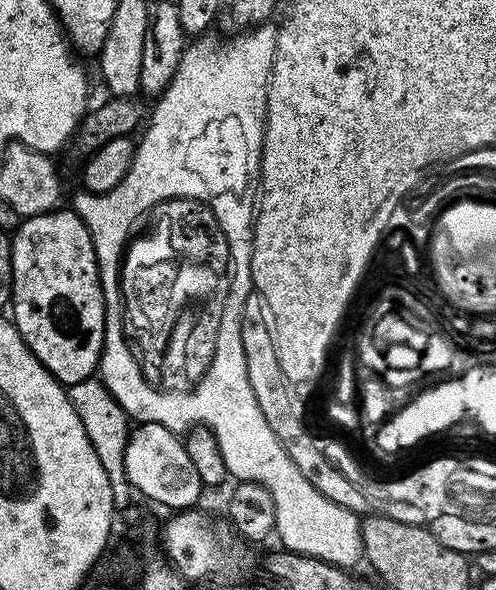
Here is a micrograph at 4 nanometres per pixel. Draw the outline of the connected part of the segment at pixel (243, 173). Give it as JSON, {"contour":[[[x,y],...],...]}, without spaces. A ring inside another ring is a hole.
{"contour":[[[266,21],[256,24],[247,32],[237,33],[237,36],[229,41],[211,39],[209,35],[192,40],[181,54],[175,77],[156,100],[157,108],[154,111],[152,108],[147,126],[140,132],[141,143],[139,139],[133,152],[133,164],[131,169],[127,169],[123,181],[119,181],[119,185],[115,185],[115,189],[111,189],[106,195],[96,195],[93,191],[84,189],[78,190],[79,193],[74,197],[71,207],[87,225],[97,250],[97,266],[101,273],[101,288],[105,294],[104,349],[99,364],[99,377],[115,397],[115,401],[119,401],[130,420],[137,423],[157,423],[170,433],[185,433],[197,424],[208,427],[219,445],[219,453],[227,465],[230,476],[242,483],[263,485],[263,489],[271,493],[275,500],[275,535],[276,538],[281,538],[280,546],[284,550],[315,557],[336,567],[353,569],[356,568],[357,562],[362,562],[365,553],[361,519],[354,511],[335,505],[335,501],[327,501],[327,497],[323,497],[323,493],[319,493],[319,489],[315,489],[315,485],[311,485],[311,481],[307,481],[307,477],[299,473],[295,461],[287,457],[287,449],[283,449],[279,437],[275,437],[271,425],[267,425],[263,412],[259,409],[259,401],[255,401],[255,393],[251,393],[251,381],[247,381],[247,360],[243,358],[241,314],[250,291],[254,290],[249,262],[253,252],[255,204],[259,199],[261,146],[265,140],[265,106],[269,92],[269,75],[273,72],[273,57],[278,39],[278,26],[272,23]],[[171,198],[197,198],[211,205],[213,212],[219,216],[219,221],[229,228],[229,239],[232,240],[234,251],[231,264],[234,284],[229,297],[228,314],[224,316],[215,351],[207,355],[209,364],[198,371],[193,371],[193,367],[200,365],[203,361],[202,356],[189,352],[183,343],[174,345],[170,333],[157,333],[157,337],[161,337],[161,351],[157,351],[157,371],[146,371],[142,369],[139,361],[130,359],[127,338],[121,333],[123,323],[117,300],[121,291],[120,270],[127,244],[131,239],[129,230],[137,219],[137,207],[153,209]]]}

